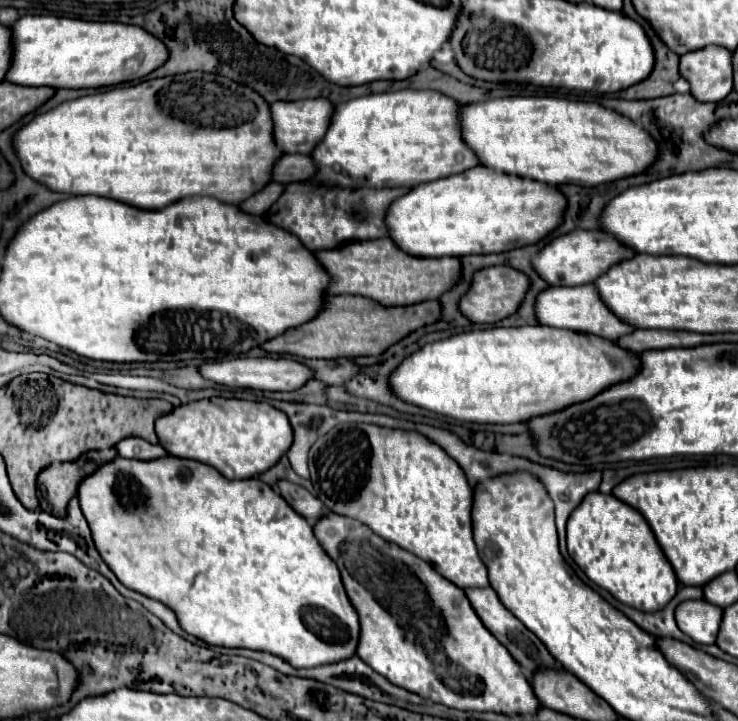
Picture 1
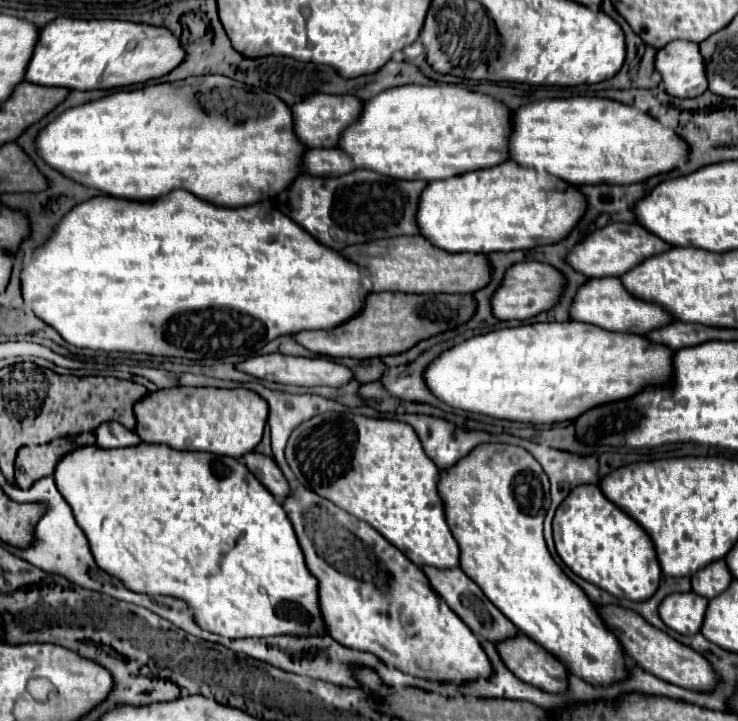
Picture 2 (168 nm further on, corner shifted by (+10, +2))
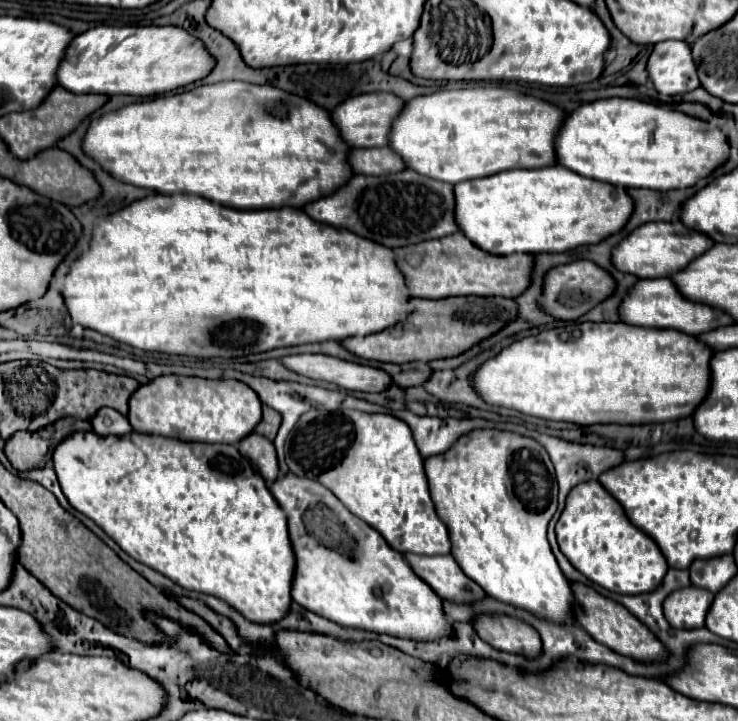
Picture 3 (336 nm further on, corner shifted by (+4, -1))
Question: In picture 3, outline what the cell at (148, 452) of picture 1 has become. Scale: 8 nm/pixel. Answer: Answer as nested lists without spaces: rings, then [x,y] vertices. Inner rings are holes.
[[[101,409],[93,421],[93,431],[101,437],[109,437],[109,435],[115,435],[115,437],[123,437],[123,435],[129,435],[133,433],[133,427],[129,425],[127,419],[123,419],[121,413],[115,413],[113,409]]]

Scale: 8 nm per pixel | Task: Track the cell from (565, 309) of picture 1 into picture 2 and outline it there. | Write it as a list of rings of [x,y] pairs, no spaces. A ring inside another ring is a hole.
[[[595,278],[581,286],[571,306],[571,318],[601,326],[611,332],[629,332],[643,336],[649,334],[649,330],[657,330],[657,326],[665,326],[665,322],[669,322],[669,318],[665,318],[665,314],[661,314],[657,306],[649,306],[647,302],[637,302],[635,298],[629,298],[619,278]]]

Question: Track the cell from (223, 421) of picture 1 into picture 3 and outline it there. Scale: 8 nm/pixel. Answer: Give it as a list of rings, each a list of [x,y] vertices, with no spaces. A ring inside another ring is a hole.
[[[163,375],[153,379],[147,385],[141,385],[129,401],[129,423],[137,433],[153,433],[169,439],[189,441],[189,443],[229,443],[237,445],[241,439],[255,433],[255,427],[263,419],[261,399],[255,391],[251,391],[245,383],[235,379],[199,379],[199,377],[179,377],[179,375]]]

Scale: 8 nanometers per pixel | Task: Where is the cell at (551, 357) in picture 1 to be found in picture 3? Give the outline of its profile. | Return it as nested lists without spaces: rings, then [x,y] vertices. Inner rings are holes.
[[[623,322],[569,323],[519,339],[501,349],[471,373],[469,383],[487,405],[515,409],[547,421],[577,425],[663,423],[689,417],[695,411],[695,405],[699,405],[703,393],[707,393],[707,361],[711,353],[713,351],[695,337],[671,329],[631,329],[631,325]]]

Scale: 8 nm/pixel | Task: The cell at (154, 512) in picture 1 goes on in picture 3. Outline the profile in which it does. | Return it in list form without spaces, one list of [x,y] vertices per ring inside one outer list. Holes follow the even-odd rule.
[[[75,433],[73,437],[67,437],[59,449],[55,449],[55,461],[53,461],[57,479],[61,483],[61,489],[67,497],[67,501],[93,519],[127,555],[131,555],[135,561],[163,573],[173,583],[187,591],[197,591],[205,595],[215,595],[223,601],[227,601],[229,607],[243,613],[243,617],[257,625],[273,625],[279,623],[291,609],[291,589],[293,589],[293,577],[295,577],[295,551],[289,539],[287,531],[287,517],[271,491],[267,489],[263,477],[251,467],[251,463],[239,453],[235,445],[183,445],[183,441],[167,441],[165,437],[143,437],[141,433],[131,433],[131,437],[99,437],[97,433]]]

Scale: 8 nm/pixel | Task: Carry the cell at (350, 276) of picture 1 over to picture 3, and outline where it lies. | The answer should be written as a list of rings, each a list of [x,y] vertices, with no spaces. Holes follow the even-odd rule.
[[[453,233],[441,239],[423,241],[419,245],[407,245],[393,249],[395,263],[401,269],[409,297],[443,299],[455,295],[479,295],[479,297],[517,297],[521,295],[531,277],[533,255],[489,255],[475,249],[461,233]]]

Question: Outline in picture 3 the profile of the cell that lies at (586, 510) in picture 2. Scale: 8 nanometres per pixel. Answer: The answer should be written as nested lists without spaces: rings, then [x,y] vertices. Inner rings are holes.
[[[587,481],[571,491],[555,531],[559,549],[571,565],[589,581],[613,593],[651,593],[661,585],[669,569],[655,541],[631,525],[623,507],[603,489],[603,485],[599,485],[599,481]]]

